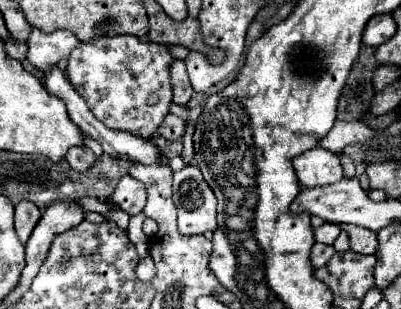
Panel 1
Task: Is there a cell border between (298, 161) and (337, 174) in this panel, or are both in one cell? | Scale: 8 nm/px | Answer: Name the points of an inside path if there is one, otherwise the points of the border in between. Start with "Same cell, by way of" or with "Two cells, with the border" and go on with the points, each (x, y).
Same cell, by way of (319, 168), (335, 177)

